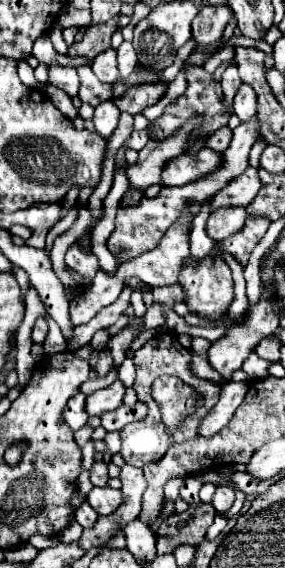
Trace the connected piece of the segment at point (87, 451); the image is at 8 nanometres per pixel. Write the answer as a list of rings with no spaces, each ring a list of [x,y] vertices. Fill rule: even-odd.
[[[89,440],[82,448],[82,467],[84,470],[90,470],[94,464],[94,454],[96,453],[94,448],[94,441]]]

